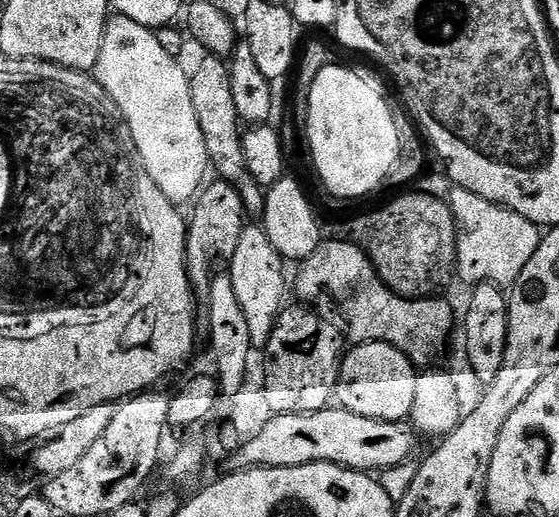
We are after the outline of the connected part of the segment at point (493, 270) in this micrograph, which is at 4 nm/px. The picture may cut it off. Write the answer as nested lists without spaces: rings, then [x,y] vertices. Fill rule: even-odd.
[[[484,199],[480,201],[480,210],[474,210],[473,206],[467,204],[463,207],[453,205],[444,205],[444,214],[448,215],[448,226],[458,226],[458,224],[467,231],[464,238],[460,238],[459,229],[456,228],[452,232],[452,239],[457,241],[456,246],[456,264],[454,267],[455,273],[462,281],[470,284],[469,286],[485,285],[489,282],[491,285],[497,285],[501,288],[511,286],[518,282],[518,276],[521,275],[522,268],[525,267],[526,262],[537,250],[542,237],[541,229],[532,222],[529,222],[524,217],[513,214],[501,207],[495,207],[491,202]]]

